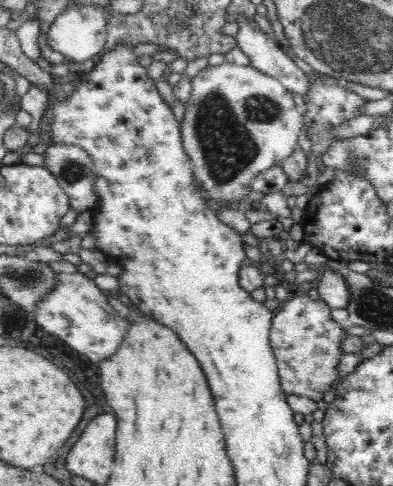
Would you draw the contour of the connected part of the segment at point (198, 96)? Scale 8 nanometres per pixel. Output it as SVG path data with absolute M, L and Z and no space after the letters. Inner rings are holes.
M223 62L219 66L205 67L200 70L199 73L192 78L192 91L189 97L189 104L185 110L185 119L182 120L180 127L182 128L182 143L183 148L189 158L192 159L193 170L196 180L200 182L203 190L207 190L211 200L219 206L219 210L227 210L227 204L233 202L233 200L243 200L249 192L251 192L251 187L249 184L264 172L264 170L269 170L272 166L279 165L281 160L285 160L287 156L293 154L293 150L298 147L297 142L299 142L299 136L304 128L304 116L303 112L295 105L293 101L293 95L285 86L281 84L277 79L255 69L253 65L238 66L237 64L232 64L229 62Z

